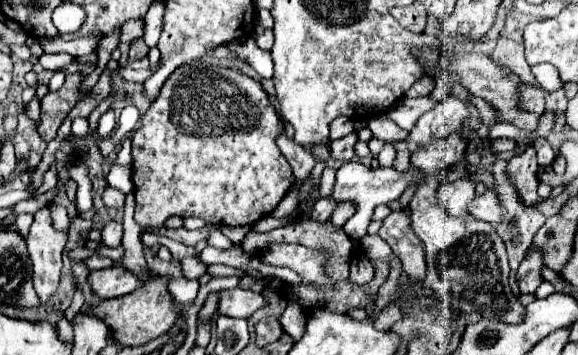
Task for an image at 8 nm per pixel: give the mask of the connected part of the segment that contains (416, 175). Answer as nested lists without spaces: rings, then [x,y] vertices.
[[[350,160],[350,162],[342,164],[336,170],[336,182],[334,182],[334,188],[332,188],[330,198],[336,200],[336,202],[350,201],[356,205],[354,216],[343,227],[345,233],[351,239],[360,240],[367,234],[367,228],[372,221],[373,211],[376,206],[390,204],[392,200],[396,200],[396,198],[402,196],[402,192],[406,190],[408,184],[424,182],[424,178],[426,178],[424,172],[414,172],[414,170],[396,172],[394,168],[370,168],[370,166],[364,166],[358,160]]]

